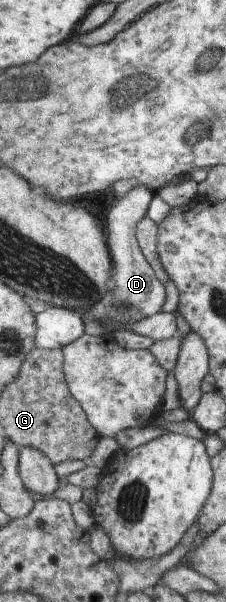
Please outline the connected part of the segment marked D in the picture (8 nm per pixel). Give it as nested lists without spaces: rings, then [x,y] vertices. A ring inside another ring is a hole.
[[[138,184],[127,196],[118,199],[113,210],[107,216],[108,226],[105,230],[115,271],[114,277],[109,281],[105,298],[109,300],[108,303],[111,304],[111,307],[116,307],[121,303],[133,305],[149,317],[163,310],[167,301],[165,298],[167,292],[165,292],[164,282],[158,278],[156,271],[140,248],[136,229],[139,222],[147,217],[149,204],[156,195],[156,192],[153,192],[146,185]]]

